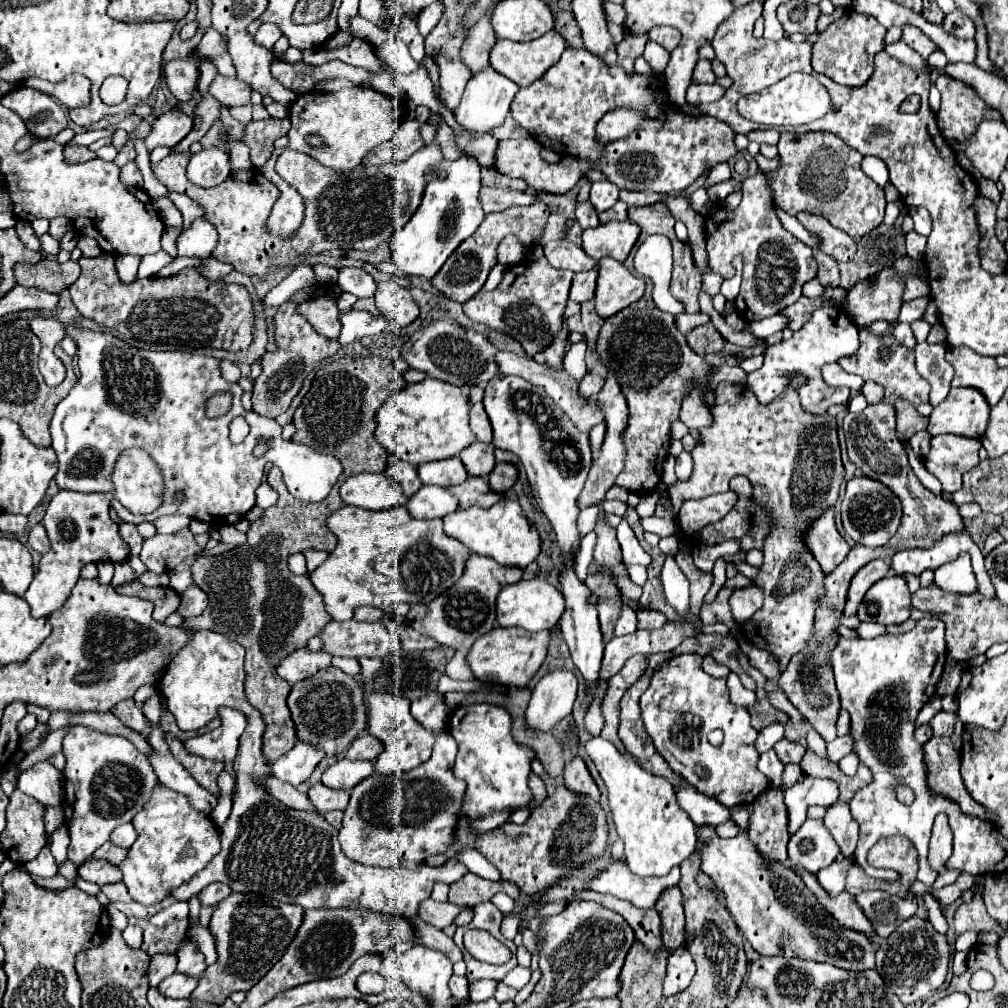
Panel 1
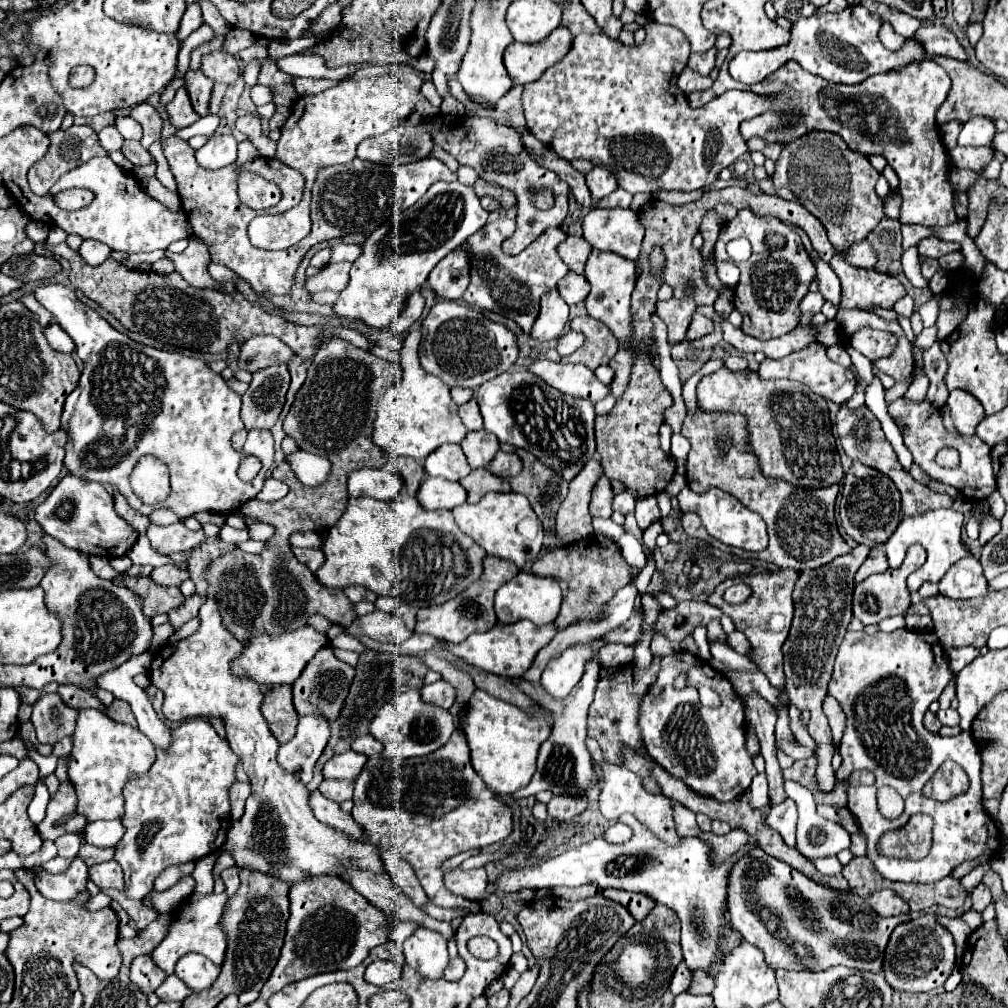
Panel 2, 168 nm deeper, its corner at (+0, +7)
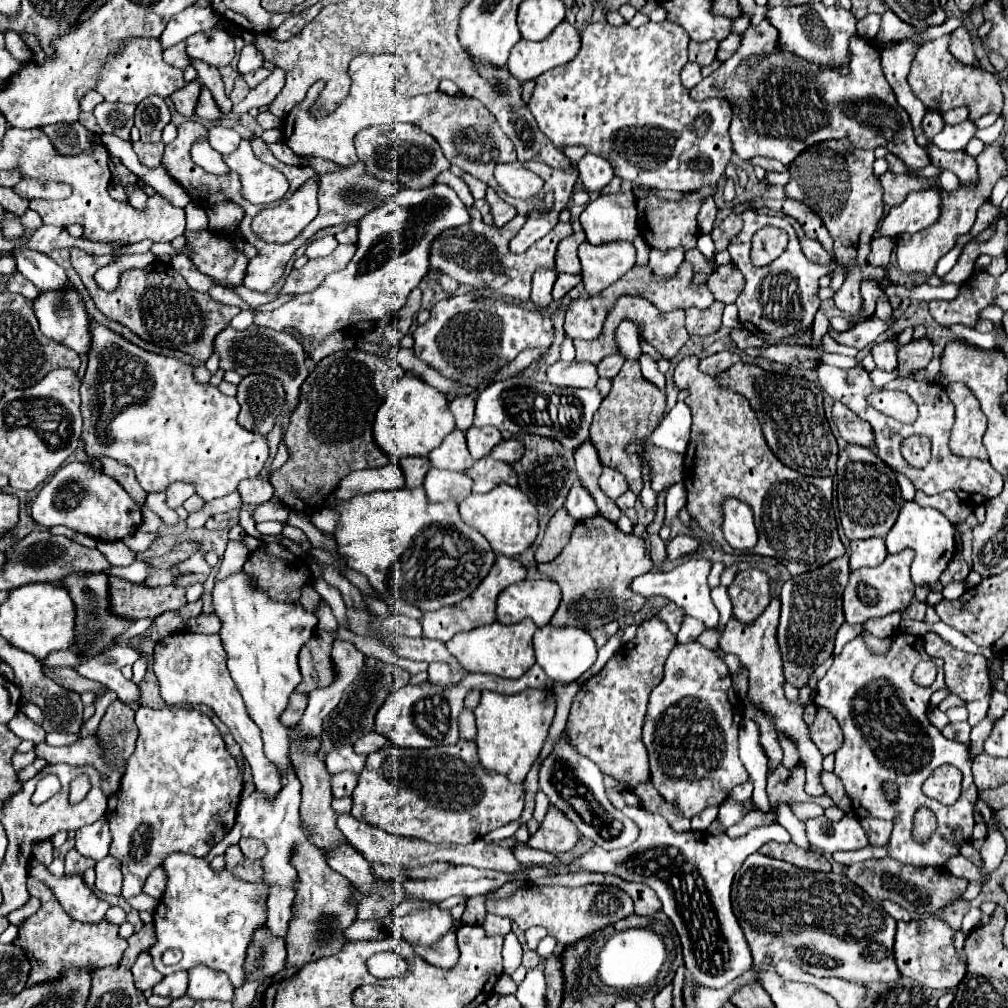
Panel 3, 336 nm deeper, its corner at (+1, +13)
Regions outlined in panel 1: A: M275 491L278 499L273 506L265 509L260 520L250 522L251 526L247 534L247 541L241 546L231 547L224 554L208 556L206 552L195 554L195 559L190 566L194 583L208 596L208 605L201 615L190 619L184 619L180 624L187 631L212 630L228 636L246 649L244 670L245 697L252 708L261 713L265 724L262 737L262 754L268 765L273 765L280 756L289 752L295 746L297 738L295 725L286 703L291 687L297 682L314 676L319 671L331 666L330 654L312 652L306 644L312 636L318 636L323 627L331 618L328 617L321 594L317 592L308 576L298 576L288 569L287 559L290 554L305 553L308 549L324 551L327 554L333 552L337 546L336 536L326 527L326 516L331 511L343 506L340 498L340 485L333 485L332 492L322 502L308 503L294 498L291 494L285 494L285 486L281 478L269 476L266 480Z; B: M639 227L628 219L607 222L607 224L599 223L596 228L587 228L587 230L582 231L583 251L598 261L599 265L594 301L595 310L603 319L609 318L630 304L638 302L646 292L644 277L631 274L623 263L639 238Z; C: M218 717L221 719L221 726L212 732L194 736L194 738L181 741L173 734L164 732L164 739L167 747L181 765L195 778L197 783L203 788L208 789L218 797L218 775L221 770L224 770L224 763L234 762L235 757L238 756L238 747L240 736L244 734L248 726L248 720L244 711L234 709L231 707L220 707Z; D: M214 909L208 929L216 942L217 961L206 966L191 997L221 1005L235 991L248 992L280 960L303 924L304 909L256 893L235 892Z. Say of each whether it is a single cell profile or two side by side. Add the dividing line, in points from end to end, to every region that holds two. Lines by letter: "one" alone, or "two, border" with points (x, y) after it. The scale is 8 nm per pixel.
A: two, border (306, 647), (295, 649), (276, 666), (276, 672), (291, 685)
B: two, border (598, 261), (603, 256), (609, 256), (622, 262)
C: two, border (184, 741), (184, 745), (194, 754), (217, 759), (223, 763)
D: one

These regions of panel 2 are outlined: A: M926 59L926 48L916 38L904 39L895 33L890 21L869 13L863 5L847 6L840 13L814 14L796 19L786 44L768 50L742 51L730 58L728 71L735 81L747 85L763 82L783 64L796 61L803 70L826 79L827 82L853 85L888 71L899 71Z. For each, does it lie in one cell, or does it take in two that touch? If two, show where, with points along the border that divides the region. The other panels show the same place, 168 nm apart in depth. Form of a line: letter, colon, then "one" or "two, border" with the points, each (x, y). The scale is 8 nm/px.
A: two, border (882, 21), (877, 33), (882, 44), (894, 49), (900, 47), (905, 40)

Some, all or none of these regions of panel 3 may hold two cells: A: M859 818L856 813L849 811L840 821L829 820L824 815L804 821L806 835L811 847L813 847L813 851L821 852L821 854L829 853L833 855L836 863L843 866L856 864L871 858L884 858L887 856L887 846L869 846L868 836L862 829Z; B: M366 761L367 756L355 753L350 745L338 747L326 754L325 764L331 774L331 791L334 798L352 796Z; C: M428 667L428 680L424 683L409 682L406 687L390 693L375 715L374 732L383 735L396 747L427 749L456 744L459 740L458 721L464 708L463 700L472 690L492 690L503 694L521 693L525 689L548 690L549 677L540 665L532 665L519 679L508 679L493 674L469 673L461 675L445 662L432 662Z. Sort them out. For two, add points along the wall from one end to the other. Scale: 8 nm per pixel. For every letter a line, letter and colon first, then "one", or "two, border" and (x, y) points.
A: two, border (868, 846), (851, 850), (838, 850), (832, 854)
B: two, border (358, 774), (350, 770), (344, 770), (331, 775)
C: two, border (462, 676), (453, 685), (434, 684), (427, 680)

